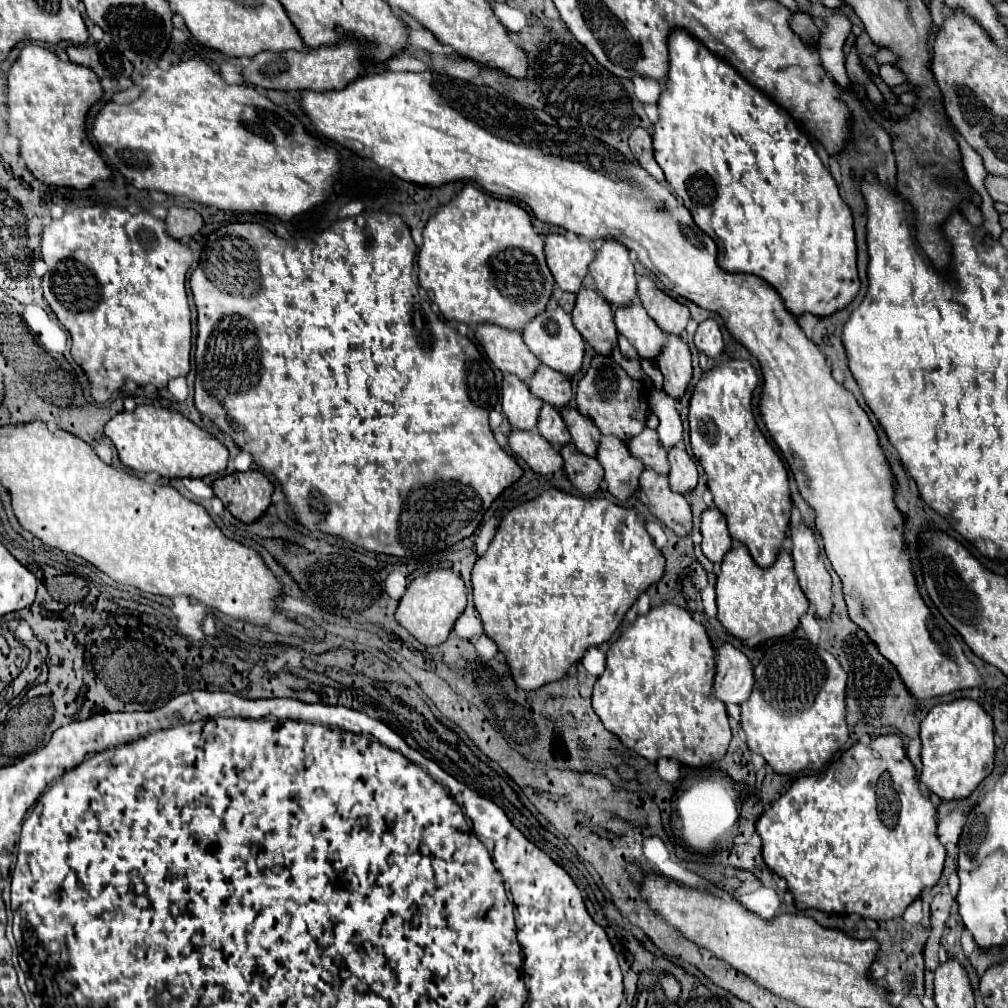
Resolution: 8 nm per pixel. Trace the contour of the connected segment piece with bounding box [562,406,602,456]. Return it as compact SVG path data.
M564 406L562 408L562 418L572 434L572 442L574 446L586 454L586 456L596 456L596 448L598 448L598 440L600 440L600 430L592 424L590 418L586 418L584 414L580 414L576 408Z

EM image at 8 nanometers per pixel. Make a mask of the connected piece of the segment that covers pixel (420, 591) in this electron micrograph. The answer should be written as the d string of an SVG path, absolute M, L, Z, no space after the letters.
M436 568L410 582L396 608L396 620L418 642L426 646L438 646L448 638L456 618L464 612L464 608L466 608L466 584L462 576L452 572L450 568Z

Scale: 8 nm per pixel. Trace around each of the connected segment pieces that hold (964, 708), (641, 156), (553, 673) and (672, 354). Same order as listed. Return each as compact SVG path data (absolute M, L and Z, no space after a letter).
M972 698L936 704L920 724L922 774L920 782L944 800L966 798L994 768L994 722Z
M638 128L638 130L634 130L630 134L630 150L634 152L636 160L640 162L640 166L648 174L652 174L656 180L662 180L664 178L660 166L654 160L654 154L652 154L652 138L650 138L650 134L644 128Z
M550 488L550 490L542 492L542 494L538 494L536 498L512 508L504 516L504 520L500 522L490 548L486 550L484 556L480 556L476 560L474 570L472 570L474 606L476 606L478 614L480 614L482 624L484 624L484 632L498 644L498 650L506 656L516 684L522 690L536 690L536 688L540 688L540 686L544 686L548 682L560 680L568 672L568 668L582 658L582 654L588 650L588 646L598 646L598 644L606 642L614 634L614 630L620 626L620 622L622 622L624 614L630 610L632 602L642 592L646 592L646 588L650 584L654 584L654 582L658 582L658 578L662 578L664 562L666 560L664 560L662 552L654 546L654 542L652 542L650 534L646 532L644 522L638 518L636 510L634 510L634 514L628 514L624 508L616 506L614 502L610 502L606 498L582 498L582 496L572 496L568 492L562 492L558 488Z
M666 334L666 346L658 354L658 368L664 374L664 392L680 398L692 378L692 354L682 336Z

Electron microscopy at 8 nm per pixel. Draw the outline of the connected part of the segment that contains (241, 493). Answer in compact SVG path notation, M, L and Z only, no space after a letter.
M260 470L234 472L212 482L214 494L240 522L256 522L270 506L272 482Z

